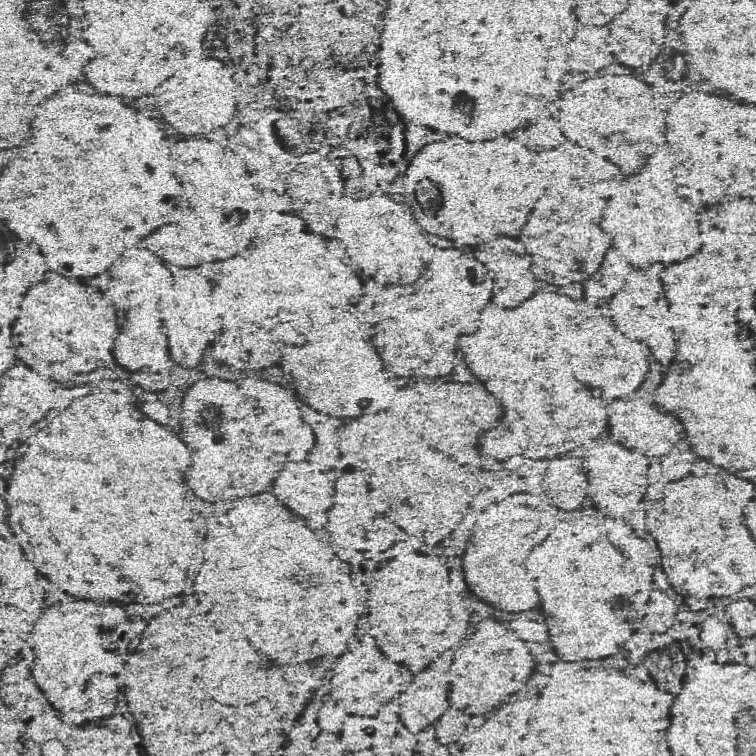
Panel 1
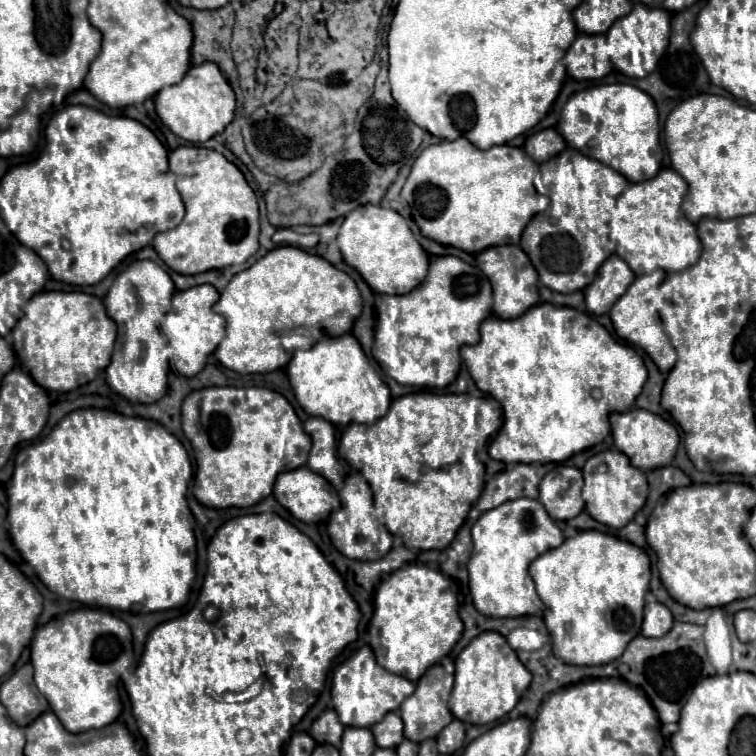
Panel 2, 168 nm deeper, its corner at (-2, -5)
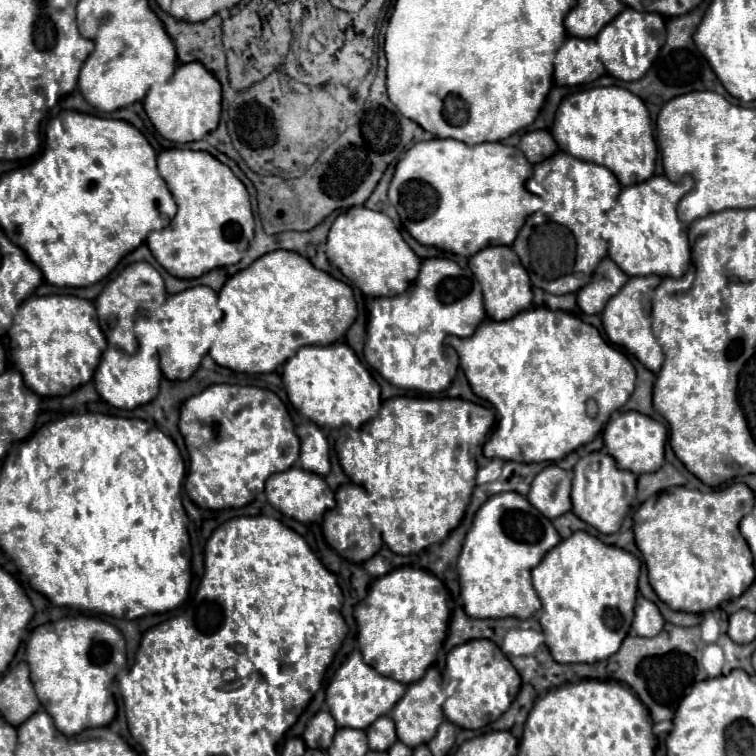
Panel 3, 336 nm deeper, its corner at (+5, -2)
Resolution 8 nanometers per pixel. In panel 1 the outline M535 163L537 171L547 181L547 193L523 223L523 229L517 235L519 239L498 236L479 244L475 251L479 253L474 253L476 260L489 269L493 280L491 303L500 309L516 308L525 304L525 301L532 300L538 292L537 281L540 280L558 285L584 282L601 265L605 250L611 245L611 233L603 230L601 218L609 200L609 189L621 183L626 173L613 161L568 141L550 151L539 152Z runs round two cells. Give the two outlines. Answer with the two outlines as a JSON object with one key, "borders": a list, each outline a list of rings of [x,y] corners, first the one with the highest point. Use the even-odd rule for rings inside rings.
{"borders":[[[[568,141],[550,151],[539,152],[535,163],[537,171],[547,181],[547,193],[533,207],[531,215],[528,215],[527,221],[523,223],[523,229],[519,230],[517,237],[531,256],[532,273],[537,281],[543,280],[558,285],[584,282],[585,278],[589,277],[590,273],[594,273],[594,270],[601,265],[605,250],[611,245],[611,233],[603,230],[600,224],[601,218],[609,200],[609,189],[613,189],[617,183],[621,183],[625,179],[626,173],[613,161]]],[[[498,236],[479,244],[475,252],[477,251],[479,253],[474,253],[476,260],[489,269],[493,280],[492,305],[500,309],[516,308],[536,296],[538,288],[536,277],[532,273],[531,256],[519,239]]]]}

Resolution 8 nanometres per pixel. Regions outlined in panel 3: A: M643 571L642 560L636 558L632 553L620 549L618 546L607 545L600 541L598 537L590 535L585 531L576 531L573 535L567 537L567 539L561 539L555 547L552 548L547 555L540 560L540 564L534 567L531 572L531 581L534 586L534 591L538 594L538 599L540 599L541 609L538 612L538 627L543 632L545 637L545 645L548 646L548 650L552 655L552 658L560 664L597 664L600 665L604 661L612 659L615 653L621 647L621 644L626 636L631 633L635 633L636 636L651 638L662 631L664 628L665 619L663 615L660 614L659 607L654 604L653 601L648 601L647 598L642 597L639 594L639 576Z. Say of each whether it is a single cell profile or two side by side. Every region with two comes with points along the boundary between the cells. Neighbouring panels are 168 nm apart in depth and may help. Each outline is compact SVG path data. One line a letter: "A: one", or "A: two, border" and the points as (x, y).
A: two, border (639, 594), (635, 598), (633, 608), (630, 626), (632, 632)

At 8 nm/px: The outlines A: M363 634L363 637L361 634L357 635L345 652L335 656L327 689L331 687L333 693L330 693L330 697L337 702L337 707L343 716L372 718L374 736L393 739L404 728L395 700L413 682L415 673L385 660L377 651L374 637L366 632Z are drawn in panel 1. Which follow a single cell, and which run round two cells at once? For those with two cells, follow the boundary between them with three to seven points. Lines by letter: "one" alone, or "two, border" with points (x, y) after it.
A: two, border (394, 701), (392, 699), (389, 700), (372, 718)

